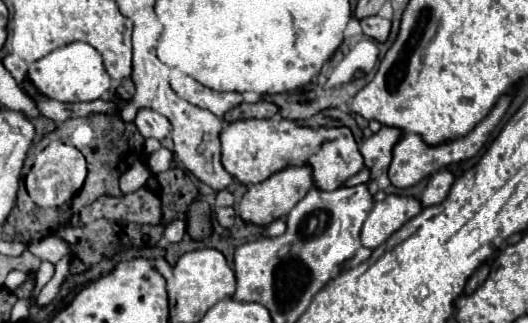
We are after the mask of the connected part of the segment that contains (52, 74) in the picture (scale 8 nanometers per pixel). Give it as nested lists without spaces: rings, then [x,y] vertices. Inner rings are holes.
[[[71,42],[33,62],[29,66],[29,80],[41,94],[59,102],[93,102],[111,88],[111,78],[103,66],[101,54],[87,42]]]

